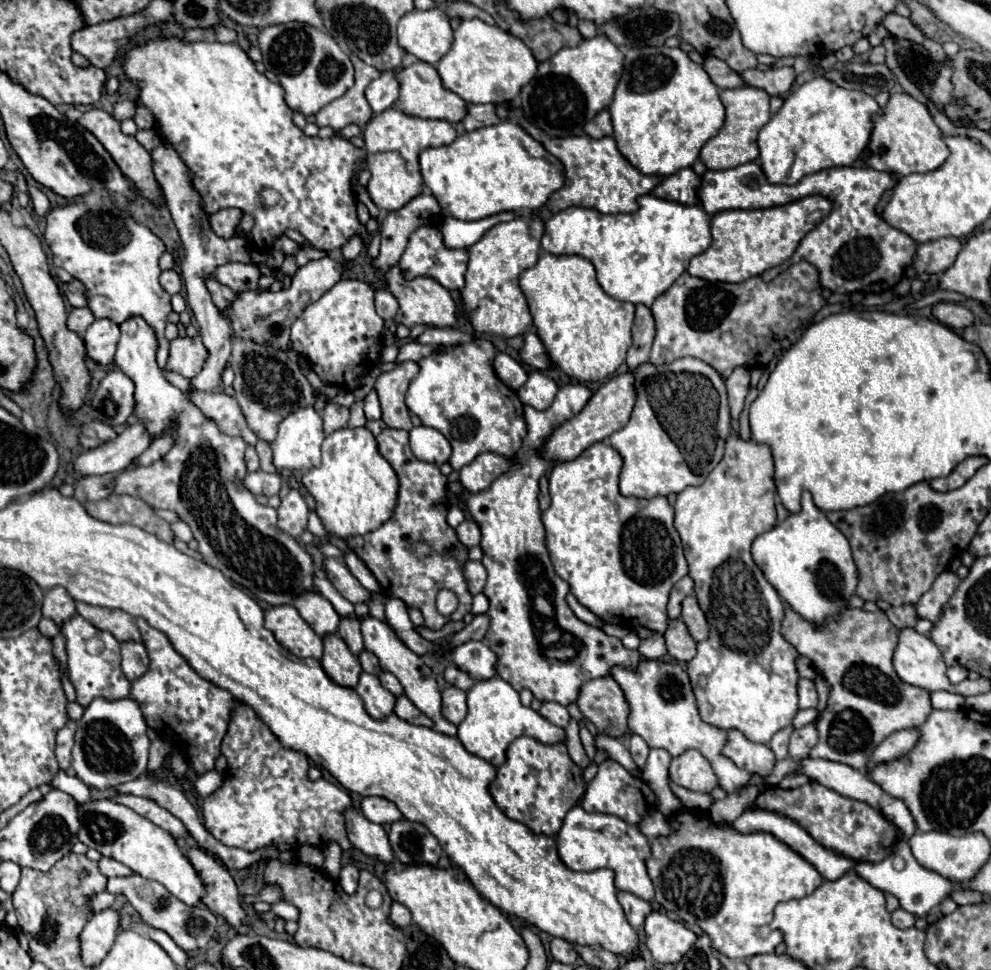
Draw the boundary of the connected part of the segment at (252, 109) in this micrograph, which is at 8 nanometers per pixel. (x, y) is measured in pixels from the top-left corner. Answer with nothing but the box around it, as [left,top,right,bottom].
[122,37,370,251]

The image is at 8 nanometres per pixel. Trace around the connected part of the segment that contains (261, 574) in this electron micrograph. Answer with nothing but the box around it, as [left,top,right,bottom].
[114,317,314,605]

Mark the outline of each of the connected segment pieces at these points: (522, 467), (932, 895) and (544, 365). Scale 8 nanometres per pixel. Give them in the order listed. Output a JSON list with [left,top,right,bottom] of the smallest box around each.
[[448,383,640,705],[854,841,960,917],[520,331,552,371]]

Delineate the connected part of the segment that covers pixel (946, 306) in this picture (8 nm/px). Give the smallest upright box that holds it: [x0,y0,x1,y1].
[932,303,974,329]

